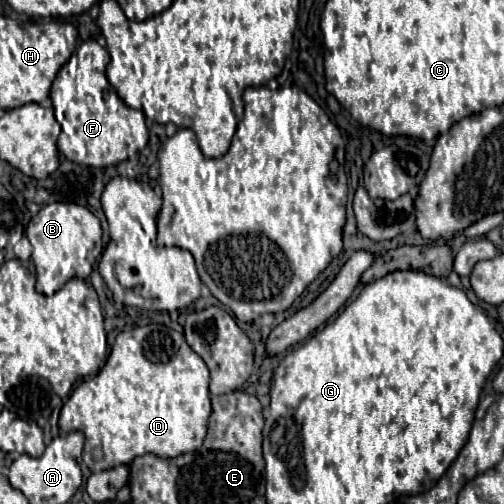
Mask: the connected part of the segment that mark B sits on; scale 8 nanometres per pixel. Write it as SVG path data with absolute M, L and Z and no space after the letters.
M54 202L44 206L28 224L26 238L32 244L32 262L36 266L36 290L52 296L70 278L88 278L93 265L102 253L100 220L86 208L74 202Z

